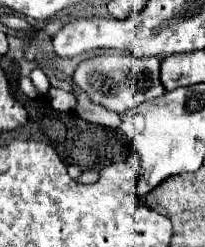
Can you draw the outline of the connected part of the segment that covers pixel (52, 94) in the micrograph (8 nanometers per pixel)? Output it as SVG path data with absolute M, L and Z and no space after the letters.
M49 89L49 99L51 99L51 105L53 109L57 111L69 111L75 107L75 95L71 95L69 91L63 91L63 89Z

